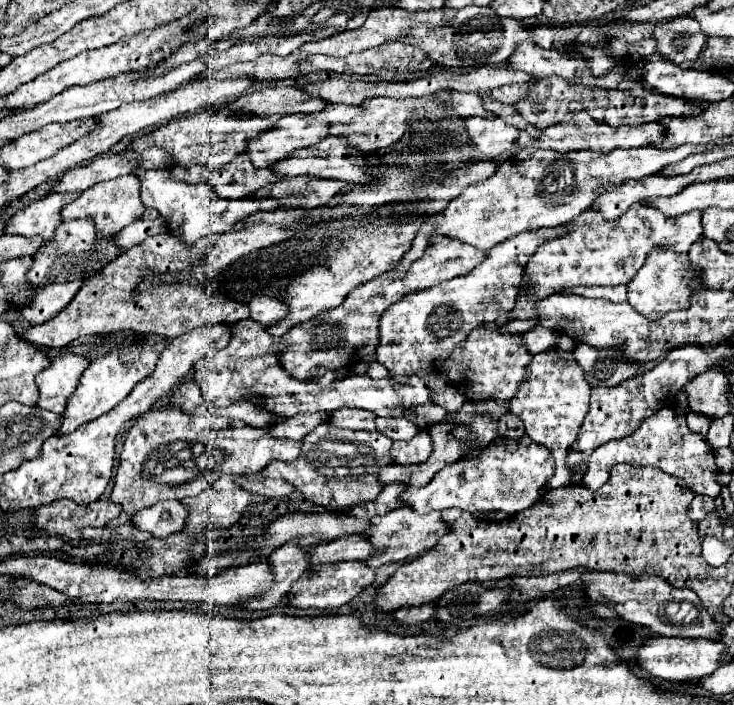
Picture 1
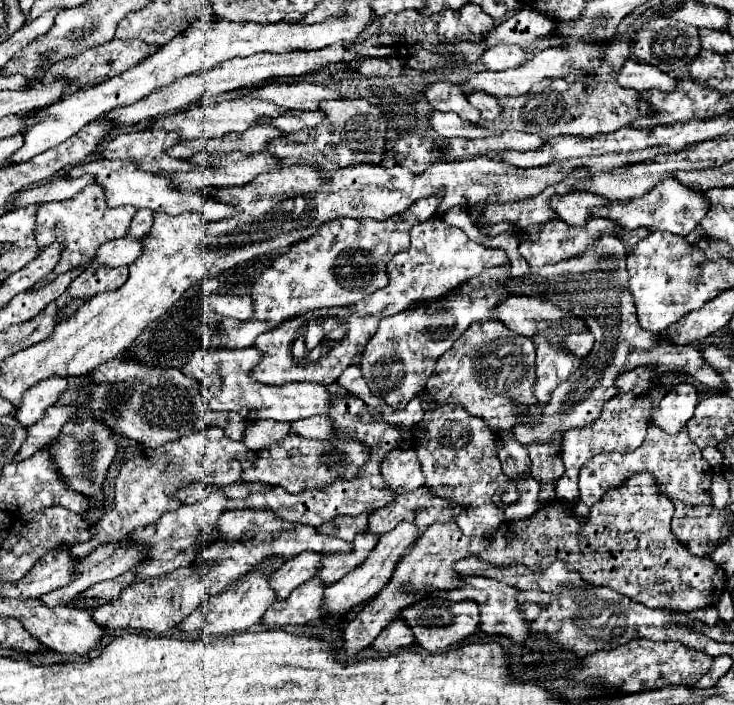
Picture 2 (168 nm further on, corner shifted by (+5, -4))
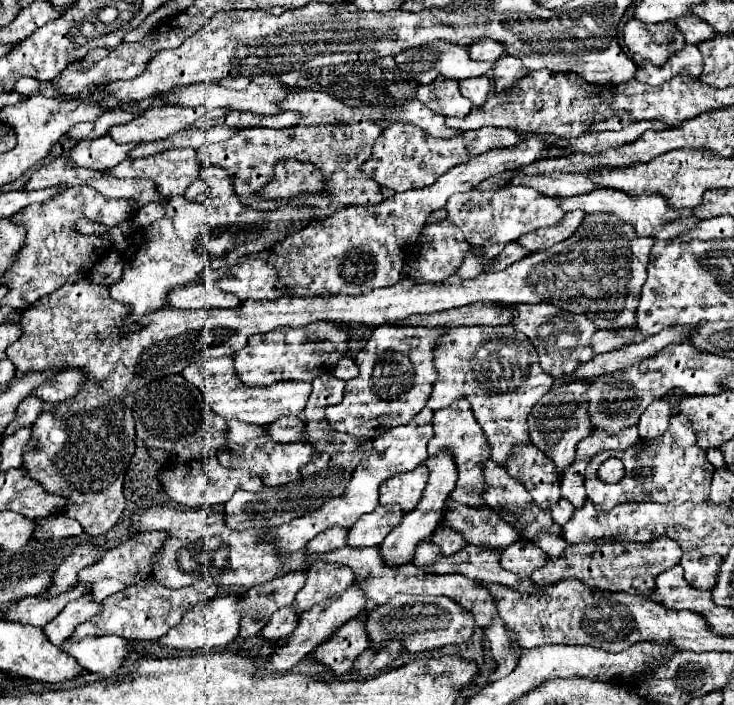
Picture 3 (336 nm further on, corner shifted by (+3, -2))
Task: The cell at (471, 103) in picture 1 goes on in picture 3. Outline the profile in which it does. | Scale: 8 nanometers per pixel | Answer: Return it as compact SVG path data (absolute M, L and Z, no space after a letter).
M437 77L433 83L421 85L417 89L417 99L443 117L465 117L473 105L461 95L459 83L455 79L445 77Z

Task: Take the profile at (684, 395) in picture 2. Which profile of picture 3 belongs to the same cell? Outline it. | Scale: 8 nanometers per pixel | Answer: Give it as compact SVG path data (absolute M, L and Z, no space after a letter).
M659 399L659 401L651 403L647 407L647 411L641 415L641 421L637 425L639 437L641 439L655 439L655 437L663 435L671 415L673 415L673 411L671 411L671 405L667 399Z

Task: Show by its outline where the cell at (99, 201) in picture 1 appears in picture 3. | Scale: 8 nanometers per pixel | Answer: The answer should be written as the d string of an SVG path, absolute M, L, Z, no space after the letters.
M69 187L67 191L57 193L45 203L29 205L17 215L11 215L11 223L23 225L27 235L25 235L25 245L15 255L11 269L3 275L5 279L3 285L9 289L9 293L3 297L1 305L13 309L27 309L31 303L59 289L61 285L87 279L93 267L103 259L105 247L99 235L91 237L79 235L75 231L75 219L89 217L103 225L115 225L123 223L127 215L129 215L129 203L125 199L105 199L97 191L91 191L91 187Z

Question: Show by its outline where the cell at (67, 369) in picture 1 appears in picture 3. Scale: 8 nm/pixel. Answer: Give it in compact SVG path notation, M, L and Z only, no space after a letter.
M31 395L31 397L25 397L25 399L21 401L21 405L17 407L15 419L7 425L5 435L11 435L11 433L15 433L19 427L29 427L31 423L35 423L37 415L41 413L41 405L43 405L41 399L35 399L33 395Z

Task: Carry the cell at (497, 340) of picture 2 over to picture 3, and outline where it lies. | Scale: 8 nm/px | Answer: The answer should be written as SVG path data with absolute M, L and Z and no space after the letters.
M511 325L447 329L437 339L437 381L433 383L433 391L427 401L431 409L439 409L453 401L467 399L473 407L475 419L487 435L491 459L499 465L507 461L513 447L529 441L527 417L531 407L553 387L553 379L549 379L541 369L537 351L529 337L517 339L507 335L517 335L517 331Z

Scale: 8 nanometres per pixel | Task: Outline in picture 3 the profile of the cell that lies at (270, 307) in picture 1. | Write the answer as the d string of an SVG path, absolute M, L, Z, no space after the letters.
M195 283L177 287L167 295L167 307L181 309L181 311L193 311L193 309L235 309L241 301L231 295L219 291L215 285L209 283Z

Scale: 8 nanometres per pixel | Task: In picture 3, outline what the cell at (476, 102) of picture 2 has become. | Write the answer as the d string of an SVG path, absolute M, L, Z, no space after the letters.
M481 75L481 77L471 77L471 79L459 81L459 89L461 89L463 97L467 97L471 103L479 105L479 103L487 101L491 83L489 83L489 79L485 75Z

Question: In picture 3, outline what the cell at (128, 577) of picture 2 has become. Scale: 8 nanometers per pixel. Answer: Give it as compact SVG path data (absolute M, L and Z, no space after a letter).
M83 595L77 601L71 601L51 623L47 623L43 627L45 637L53 643L53 645L61 645L65 639L71 637L71 631L75 631L75 627L87 619L91 619L93 615L99 613L101 603L95 603L91 599L91 595Z

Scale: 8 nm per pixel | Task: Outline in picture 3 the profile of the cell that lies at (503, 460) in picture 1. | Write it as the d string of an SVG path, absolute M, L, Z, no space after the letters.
M379 505L375 511L363 515L355 527L349 529L347 545L349 547L373 547L381 545L383 539L401 523L397 507Z

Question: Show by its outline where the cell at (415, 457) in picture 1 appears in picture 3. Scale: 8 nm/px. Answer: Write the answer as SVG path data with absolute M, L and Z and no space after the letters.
M419 465L415 471L395 475L389 481L381 483L379 503L381 505L399 505L403 515L411 513L417 507L425 485L427 485L427 469L423 465Z

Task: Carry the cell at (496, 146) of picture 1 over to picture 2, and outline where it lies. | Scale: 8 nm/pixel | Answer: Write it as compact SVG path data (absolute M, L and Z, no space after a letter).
M433 111L431 113L431 127L437 131L437 135L451 139L451 137L463 137L463 139L483 139L489 137L491 131L481 127L481 125L473 125L467 123L465 119L461 119L455 113L443 113L443 111Z

